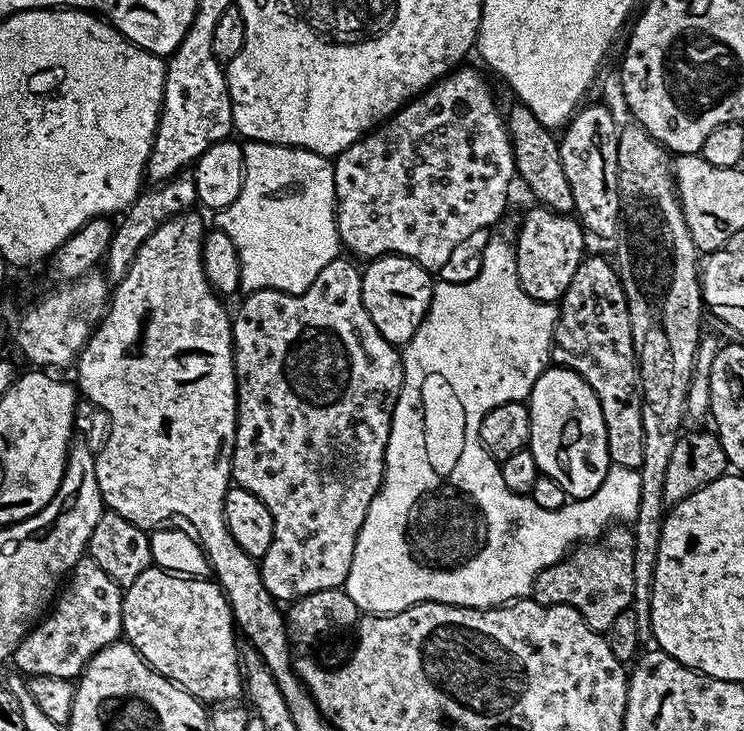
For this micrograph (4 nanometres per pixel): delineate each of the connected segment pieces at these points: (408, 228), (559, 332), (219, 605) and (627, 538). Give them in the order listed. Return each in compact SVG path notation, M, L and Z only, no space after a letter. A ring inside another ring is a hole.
M457 67L440 77L431 88L420 93L401 107L399 112L388 117L375 130L361 135L346 151L334 160L334 186L336 187L336 233L345 249L353 252L353 257L361 256L361 261L376 260L380 256L405 256L418 262L424 268L437 270L452 256L459 244L464 244L475 232L488 228L500 220L504 207L508 204L508 187L516 176L516 163L512 153L512 141L508 139L508 130L502 119L502 112L496 109L496 100L488 93L488 84L476 68Z
M585 255L578 266L570 286L566 286L564 295L559 301L560 317L556 320L556 328L552 332L553 365L574 370L594 390L598 402L602 406L602 418L606 422L606 438L608 439L608 458L615 466L639 469L642 466L642 398L640 397L640 370L638 353L634 346L630 314L624 287L615 263L604 256Z
M147 568L128 588L123 589L122 636L133 644L138 654L158 674L173 680L205 706L220 706L232 702L242 692L242 648L236 645L238 629L232 618L232 607L220 585L212 578L174 576L163 568Z
M609 526L602 535L571 549L563 560L536 575L531 599L539 604L570 606L595 632L607 633L618 614L629 611L634 598L634 538L631 527Z

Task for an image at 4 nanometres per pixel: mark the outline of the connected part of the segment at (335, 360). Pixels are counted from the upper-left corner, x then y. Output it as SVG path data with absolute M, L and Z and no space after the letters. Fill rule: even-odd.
M344 259L330 261L322 274L314 278L312 285L297 296L269 288L247 293L240 309L231 317L232 353L236 367L236 441L232 455L232 479L239 487L250 490L250 494L259 498L274 518L274 538L270 542L270 550L266 550L259 565L262 582L266 582L266 590L270 590L270 594L278 602L291 602L318 590L344 587L350 574L350 562L354 562L354 546L362 530L362 522L366 518L370 502L384 483L384 459L392 429L392 415L404 385L401 349L386 342L386 338L378 334L378 326L370 322L370 314L366 314L366 306L362 302L361 269L355 268L351 259Z

